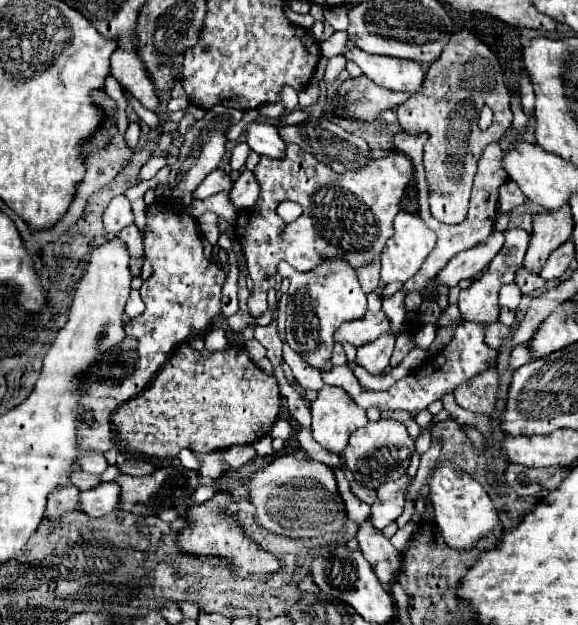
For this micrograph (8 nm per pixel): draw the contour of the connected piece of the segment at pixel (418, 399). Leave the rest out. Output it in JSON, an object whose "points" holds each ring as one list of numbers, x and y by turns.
{"points":[[464,321,456,327,456,333,454,333,450,345,446,345,444,351,436,359,430,359,422,369,418,369,418,371,406,375,404,379,396,381,388,391,380,391,380,393,362,391,360,385,358,385,358,379,354,377,350,367,320,369,320,373,322,373,322,381,326,385,336,385,336,387,344,389,354,399,354,403,360,405,362,409,368,409,368,407,378,407,382,411,404,409,404,411,410,411,414,415,416,409,426,409,432,401,442,399,442,395,454,393,454,389,460,383,472,379,474,375,478,375,482,371,486,371,488,365,496,359,496,355,498,353,494,349,488,349,488,345,484,345,484,325]]}

